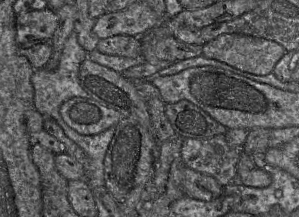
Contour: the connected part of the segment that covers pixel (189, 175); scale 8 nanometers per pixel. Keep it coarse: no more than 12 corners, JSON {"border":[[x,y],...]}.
{"border":[[186,166],[181,170],[185,196],[218,198],[224,188],[212,176]]}

